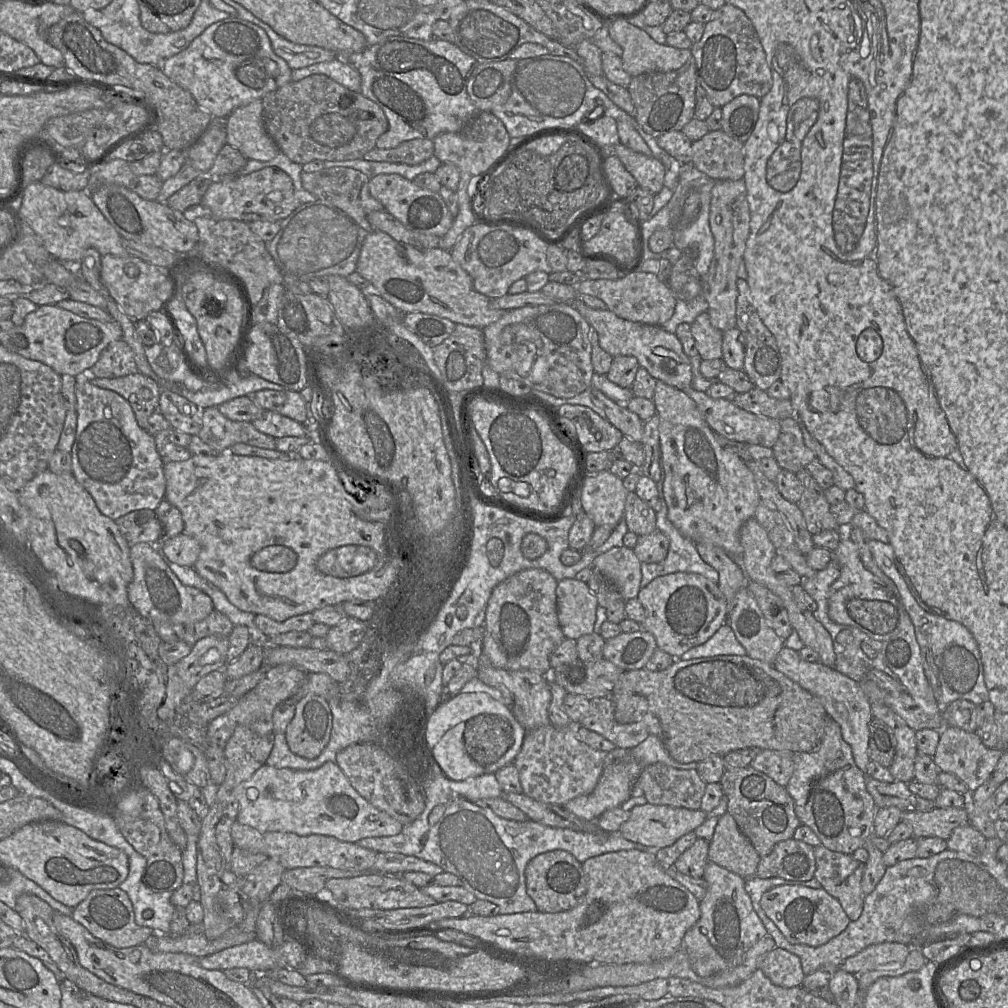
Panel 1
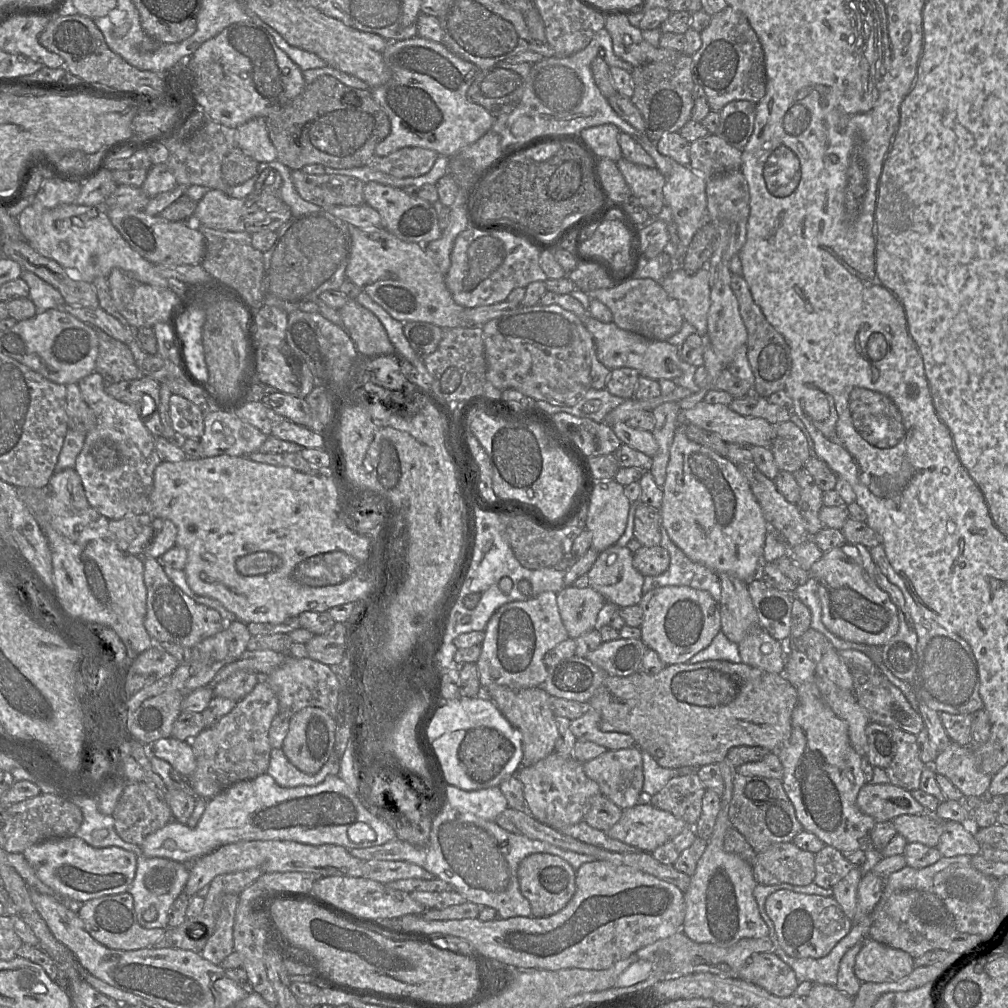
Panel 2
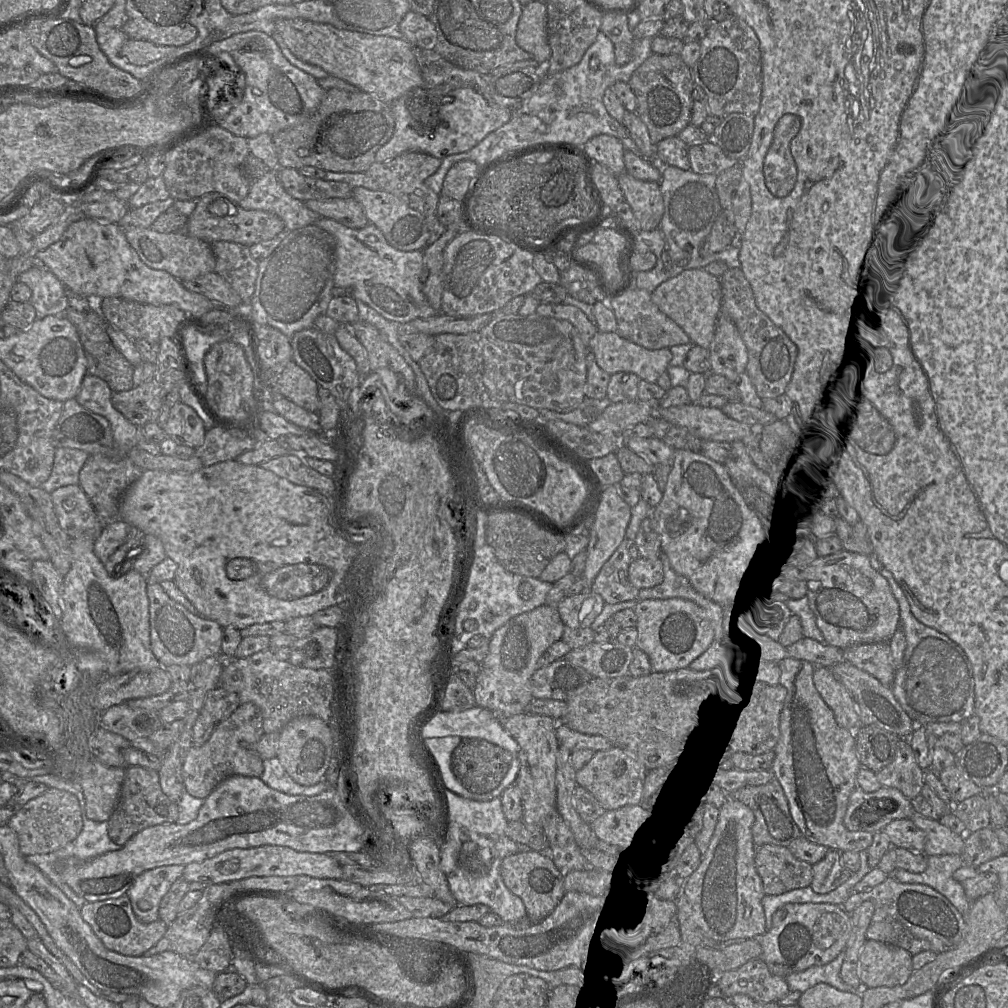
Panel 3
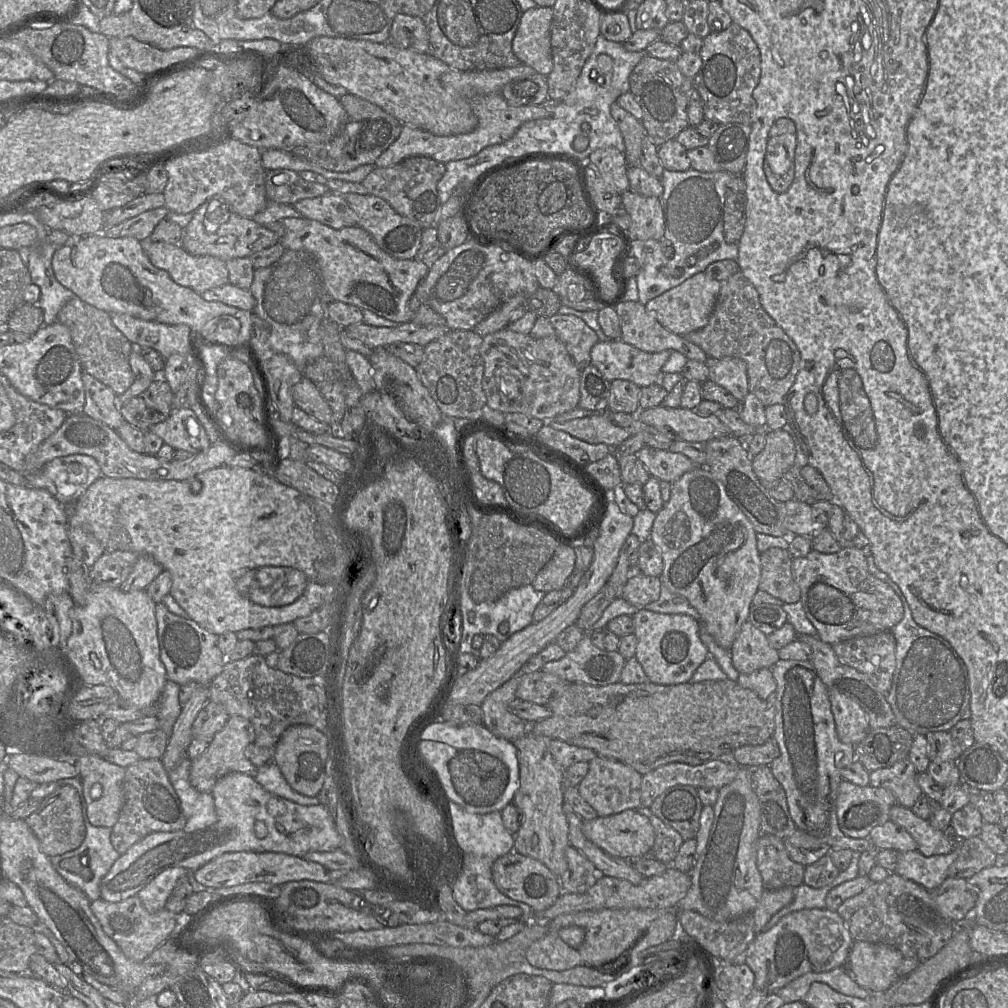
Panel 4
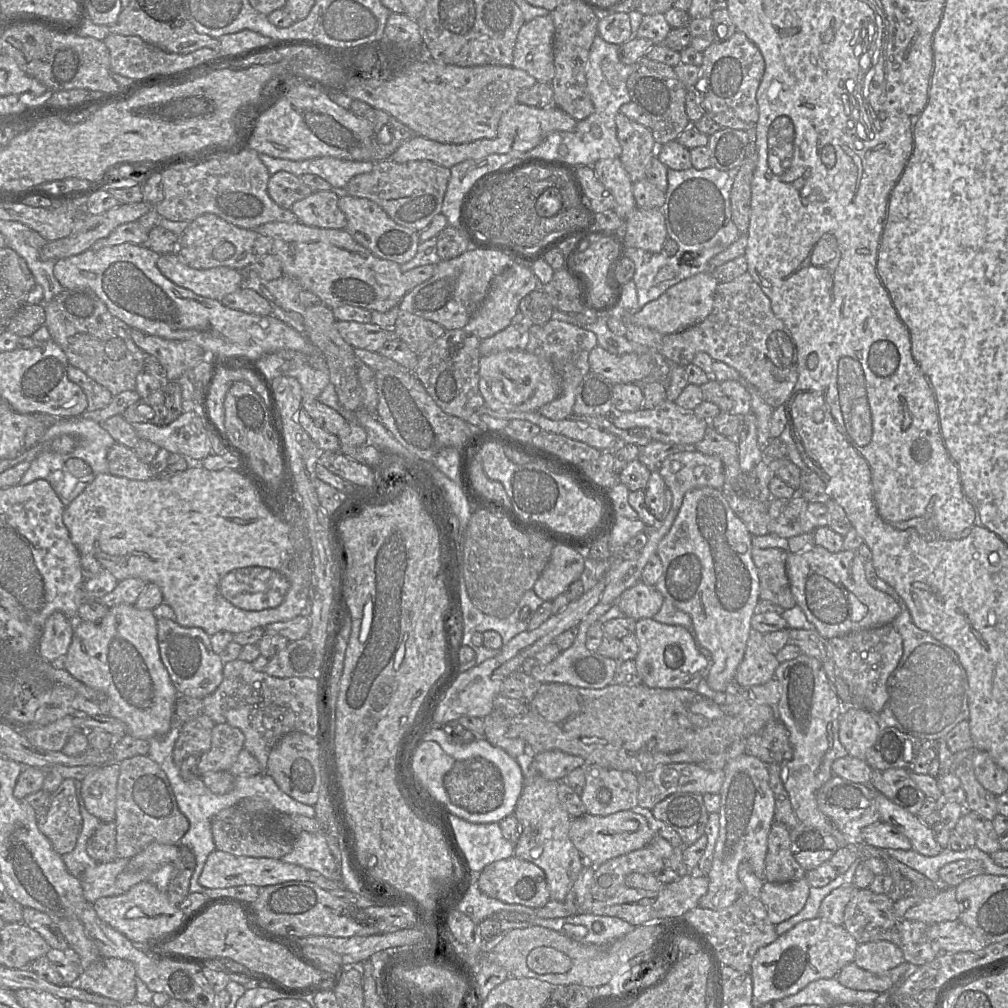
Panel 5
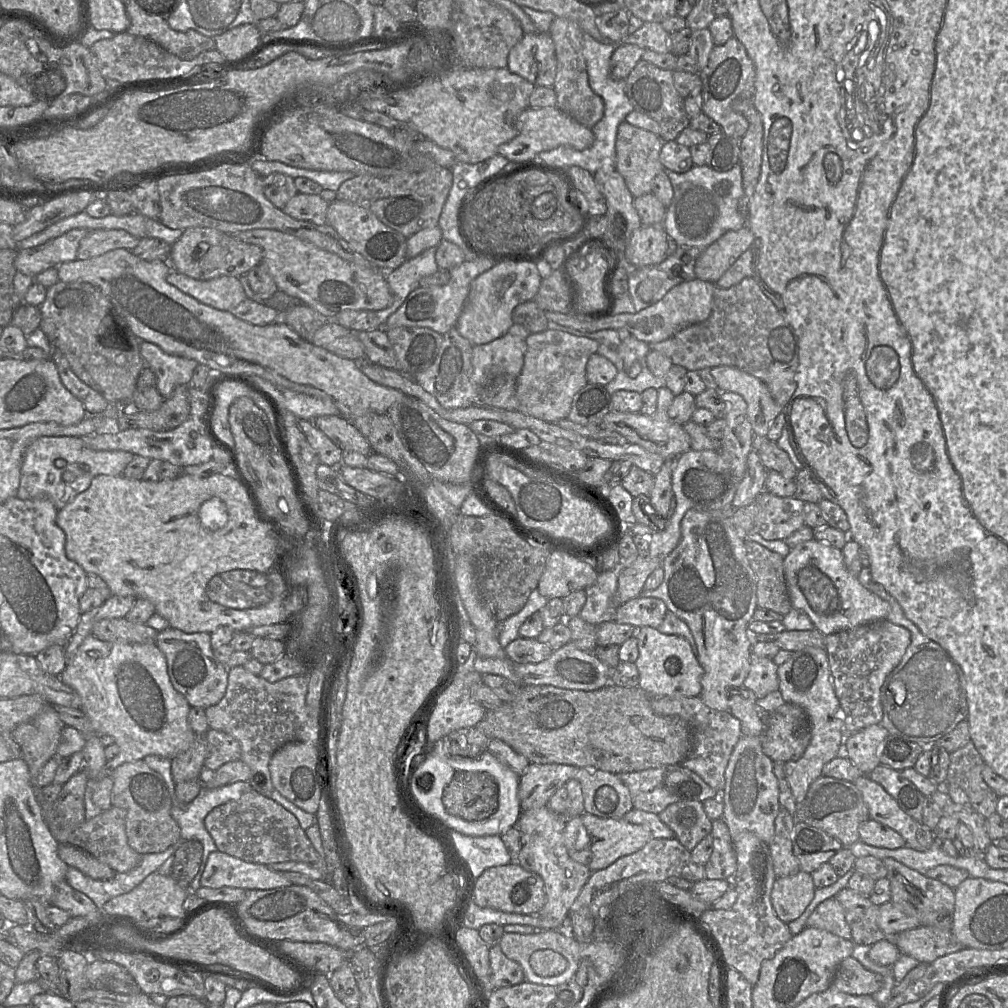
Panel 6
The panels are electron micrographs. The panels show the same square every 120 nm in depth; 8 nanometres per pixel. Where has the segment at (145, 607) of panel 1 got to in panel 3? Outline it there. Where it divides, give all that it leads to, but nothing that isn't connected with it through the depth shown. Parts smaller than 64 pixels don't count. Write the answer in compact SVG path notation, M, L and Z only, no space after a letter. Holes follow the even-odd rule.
M148 583L147 595L151 647L162 666L192 666L210 656L221 654L223 628L219 623L188 611L183 605L170 598L160 583Z

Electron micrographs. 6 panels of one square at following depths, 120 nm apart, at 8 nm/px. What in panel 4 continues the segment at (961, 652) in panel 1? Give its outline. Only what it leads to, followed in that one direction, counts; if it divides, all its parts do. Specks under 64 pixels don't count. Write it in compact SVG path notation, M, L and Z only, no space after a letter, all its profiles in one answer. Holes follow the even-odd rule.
M873 555L866 557L869 572L887 583L900 598L903 605L903 618L890 630L896 641L896 668L891 688L886 695L887 701L896 718L896 726L902 727L913 735L926 735L930 732L949 731L958 721L970 719L969 680L962 664L954 654L950 643L942 636L918 625L899 586L875 564Z

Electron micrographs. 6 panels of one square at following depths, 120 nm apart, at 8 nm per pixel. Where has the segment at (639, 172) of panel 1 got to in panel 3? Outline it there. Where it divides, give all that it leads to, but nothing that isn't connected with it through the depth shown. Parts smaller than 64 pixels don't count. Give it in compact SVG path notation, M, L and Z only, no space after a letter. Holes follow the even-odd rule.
M627 172L617 178L625 201L640 223L641 231L658 229L664 213L659 182L638 180Z

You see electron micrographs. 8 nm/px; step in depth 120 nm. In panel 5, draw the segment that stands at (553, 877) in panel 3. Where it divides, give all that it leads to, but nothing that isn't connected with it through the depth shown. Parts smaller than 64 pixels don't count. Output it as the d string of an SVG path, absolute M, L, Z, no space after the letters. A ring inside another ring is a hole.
M515 855L485 866L479 874L478 886L487 896L507 904L521 904L531 908L540 908L550 901L544 871L537 865Z

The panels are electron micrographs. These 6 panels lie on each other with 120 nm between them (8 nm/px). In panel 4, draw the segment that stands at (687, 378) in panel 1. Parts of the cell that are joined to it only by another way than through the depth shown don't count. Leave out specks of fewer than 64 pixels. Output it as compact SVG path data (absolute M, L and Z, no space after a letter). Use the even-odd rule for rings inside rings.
M620 339L605 342L598 341L591 348L590 362L609 382L613 380L627 380L642 388L656 382L656 376L662 370L671 351L674 350L649 353L624 343Z

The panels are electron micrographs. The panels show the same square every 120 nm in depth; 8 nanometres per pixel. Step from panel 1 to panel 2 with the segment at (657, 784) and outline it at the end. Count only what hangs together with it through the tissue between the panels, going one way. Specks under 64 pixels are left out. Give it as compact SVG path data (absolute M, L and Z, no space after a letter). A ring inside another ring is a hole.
M695 771L679 774L672 777L654 794L649 804L672 813L685 821L688 826L694 826L701 815L705 792L706 788Z

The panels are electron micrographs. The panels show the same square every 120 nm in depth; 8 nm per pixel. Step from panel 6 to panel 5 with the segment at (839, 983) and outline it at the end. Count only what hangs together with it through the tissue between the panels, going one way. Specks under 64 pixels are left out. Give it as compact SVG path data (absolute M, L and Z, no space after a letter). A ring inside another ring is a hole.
M904 961L885 974L873 974L851 962L840 970L836 978L840 984L850 989L883 993L896 987L908 967L909 963Z

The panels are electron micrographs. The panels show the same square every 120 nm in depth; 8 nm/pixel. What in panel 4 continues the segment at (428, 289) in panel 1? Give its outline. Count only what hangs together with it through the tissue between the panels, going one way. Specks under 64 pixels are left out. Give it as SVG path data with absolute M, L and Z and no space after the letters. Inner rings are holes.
M302 217L285 218L282 223L285 233L280 239L281 245L285 250L305 251L314 257L311 268L333 300L369 310L399 324L411 321L409 299L430 265L417 259L401 260L390 256L359 226L334 229Z

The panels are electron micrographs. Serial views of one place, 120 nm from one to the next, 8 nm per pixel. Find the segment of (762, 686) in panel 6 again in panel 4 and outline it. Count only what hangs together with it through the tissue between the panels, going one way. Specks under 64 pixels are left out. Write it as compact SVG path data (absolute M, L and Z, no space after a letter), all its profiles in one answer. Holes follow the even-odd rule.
M748 620L741 626L730 653L733 666L739 674L771 668L779 660L778 650L770 646L767 635Z

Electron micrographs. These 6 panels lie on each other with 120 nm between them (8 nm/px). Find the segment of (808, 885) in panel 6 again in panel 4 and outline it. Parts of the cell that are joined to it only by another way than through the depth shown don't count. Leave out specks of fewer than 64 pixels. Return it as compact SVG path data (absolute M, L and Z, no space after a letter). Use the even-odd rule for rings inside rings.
M785 887L771 891L764 890L758 906L753 911L754 929L757 934L764 931L764 927L774 914L793 902L793 888Z

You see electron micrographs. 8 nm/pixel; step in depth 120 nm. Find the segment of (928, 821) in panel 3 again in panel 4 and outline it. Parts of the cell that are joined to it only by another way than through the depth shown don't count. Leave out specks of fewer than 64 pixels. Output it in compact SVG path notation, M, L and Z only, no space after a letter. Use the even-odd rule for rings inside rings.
M894 805L889 812L890 821L896 825L904 828L915 840L917 844L917 851L926 857L934 855L943 855L951 852L955 846L952 845L943 834L943 831L940 831L931 826L928 820L924 820L916 816L909 808L902 807L900 805Z

